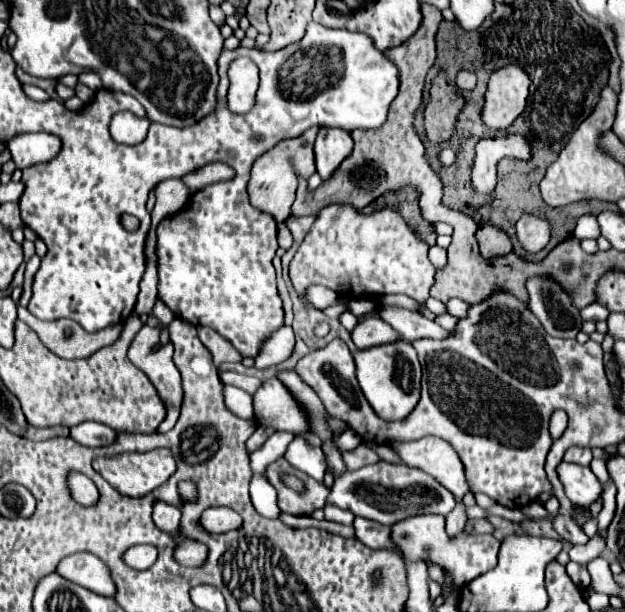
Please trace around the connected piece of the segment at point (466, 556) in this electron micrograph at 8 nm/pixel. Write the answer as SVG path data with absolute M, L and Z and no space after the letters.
M415 515L415 517L403 519L393 525L391 537L409 559L425 561L429 557L443 569L451 571L455 585L467 585L477 575L493 569L497 565L497 553L499 553L499 545L501 545L493 535L459 533L455 539L451 539L445 533L445 517L443 515Z

